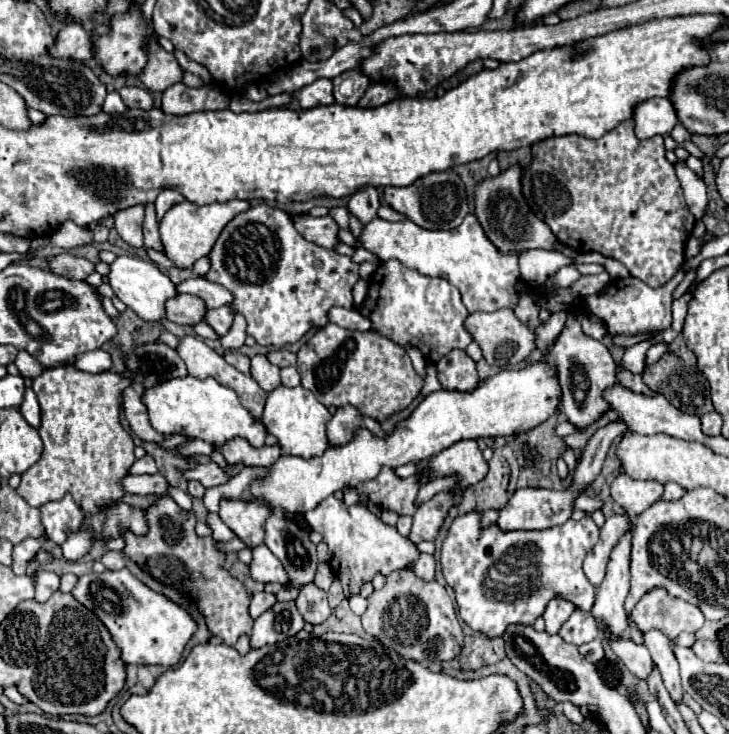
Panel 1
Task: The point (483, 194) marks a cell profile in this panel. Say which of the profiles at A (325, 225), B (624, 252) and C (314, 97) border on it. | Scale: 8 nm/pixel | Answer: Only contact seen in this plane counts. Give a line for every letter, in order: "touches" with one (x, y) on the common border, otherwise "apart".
A: apart
B: touches (533, 212)
C: apart

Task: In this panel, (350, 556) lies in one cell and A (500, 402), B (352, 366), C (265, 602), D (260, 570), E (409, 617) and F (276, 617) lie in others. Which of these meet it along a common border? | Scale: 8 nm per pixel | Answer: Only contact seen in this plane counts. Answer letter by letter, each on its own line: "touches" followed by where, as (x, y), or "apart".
A: touches (317, 504)
B: apart
C: apart
D: apart
E: touches (396, 569)
F: apart

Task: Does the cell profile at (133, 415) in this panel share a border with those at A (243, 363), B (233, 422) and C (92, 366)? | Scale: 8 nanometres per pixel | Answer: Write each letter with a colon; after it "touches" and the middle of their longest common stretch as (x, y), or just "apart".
A: apart
B: touches (149, 418)
C: apart

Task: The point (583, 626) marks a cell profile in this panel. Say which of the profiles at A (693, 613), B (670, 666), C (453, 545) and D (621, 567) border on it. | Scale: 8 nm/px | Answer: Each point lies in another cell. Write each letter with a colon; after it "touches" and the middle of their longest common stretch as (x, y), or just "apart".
A: apart
B: apart
C: touches (583, 610)
D: touches (594, 617)

